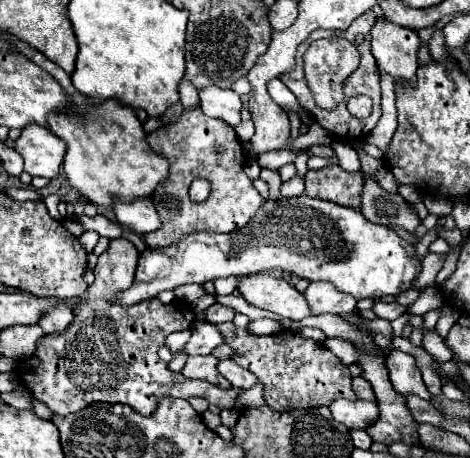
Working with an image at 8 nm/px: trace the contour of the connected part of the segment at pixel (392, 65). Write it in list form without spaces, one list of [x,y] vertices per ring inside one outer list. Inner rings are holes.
[[[379,18],[371,34],[371,52],[377,60],[379,70],[393,76],[395,86],[399,86],[401,82],[413,84],[419,48],[417,32]]]

